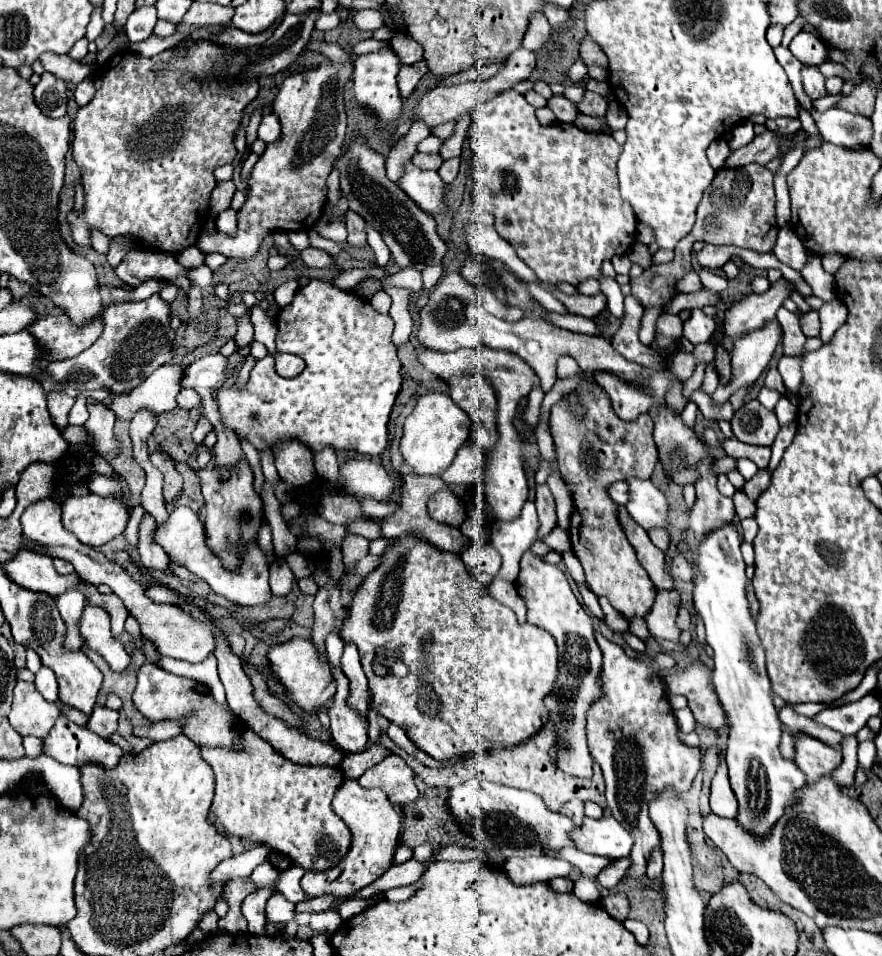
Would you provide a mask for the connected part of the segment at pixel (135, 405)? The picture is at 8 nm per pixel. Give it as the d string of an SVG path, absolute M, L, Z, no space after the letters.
M180 364L156 368L128 394L114 396L110 404L106 404L106 408L110 408L116 418L124 422L130 422L140 410L148 410L156 416L174 410L178 406L176 396L180 392L180 370L184 370L184 366Z

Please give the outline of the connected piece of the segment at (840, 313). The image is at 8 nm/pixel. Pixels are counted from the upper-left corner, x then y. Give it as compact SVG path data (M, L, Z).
M834 298L832 302L826 302L826 304L818 310L818 314L820 314L820 324L822 324L820 340L822 340L824 344L828 344L830 338L834 336L834 332L846 322L848 310L846 310L846 306L844 306L844 302L842 302L840 298Z

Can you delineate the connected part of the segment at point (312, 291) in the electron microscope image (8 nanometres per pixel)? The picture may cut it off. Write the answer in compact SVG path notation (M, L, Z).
M310 280L308 286L300 288L294 296L294 300L286 306L286 308L280 308L278 316L276 316L276 326L278 326L278 336L276 336L276 346L280 352L290 352L290 354L298 354L304 362L306 362L306 368L296 376L296 378L282 378L278 376L278 372L274 370L274 356L266 356L262 360L256 362L256 366L252 368L250 372L250 378L248 378L248 384L244 388L238 388L238 386L228 386L228 388L220 388L218 390L218 408L220 408L220 416L222 416L222 426L226 430L232 430L236 434L238 440L246 440L250 442L258 452L262 450L272 450L278 442L282 440L296 440L304 446L308 446L312 452L320 452L322 448L330 446L334 450L356 450L360 454L368 454L368 456L380 456L386 446L388 446L388 416L390 416L390 410L394 406L394 400L396 400L396 394L400 390L400 382L402 382L402 376L400 376L400 360L396 356L396 348L392 344L392 330L394 330L394 320L388 316L388 314L380 314L376 312L370 302L362 296L358 296L356 292L344 292L340 288L334 288L330 282L322 282L322 280Z

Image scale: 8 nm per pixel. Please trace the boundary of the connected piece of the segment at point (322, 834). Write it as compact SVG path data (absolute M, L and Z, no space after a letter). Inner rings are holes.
M244 728L244 744L246 748L240 754L230 750L202 748L202 758L212 766L215 776L212 810L216 812L218 822L226 828L228 834L272 846L304 870L320 872L334 868L348 854L352 842L348 826L332 810L334 792L344 782L342 770L330 766L296 766L286 758L280 758L280 754L276 754L276 750L268 746L268 742L260 742L260 738L256 738L256 734L252 734L248 728Z

